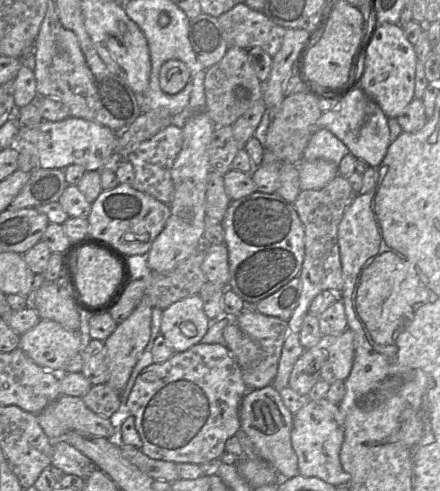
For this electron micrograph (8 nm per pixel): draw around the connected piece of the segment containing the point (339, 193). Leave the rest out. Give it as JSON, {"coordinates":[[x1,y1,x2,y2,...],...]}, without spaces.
{"coordinates":[[337,175,321,189,301,190,293,203,304,227,305,255,300,271,301,295,298,305,288,320,288,334,286,336,276,377,272,383,278,390,288,386,291,371,305,348,300,343,300,330,303,319,308,313,312,300,323,290,329,289,339,294,344,286,343,272,338,244,338,227,345,210,353,202,357,193,348,180]]}

